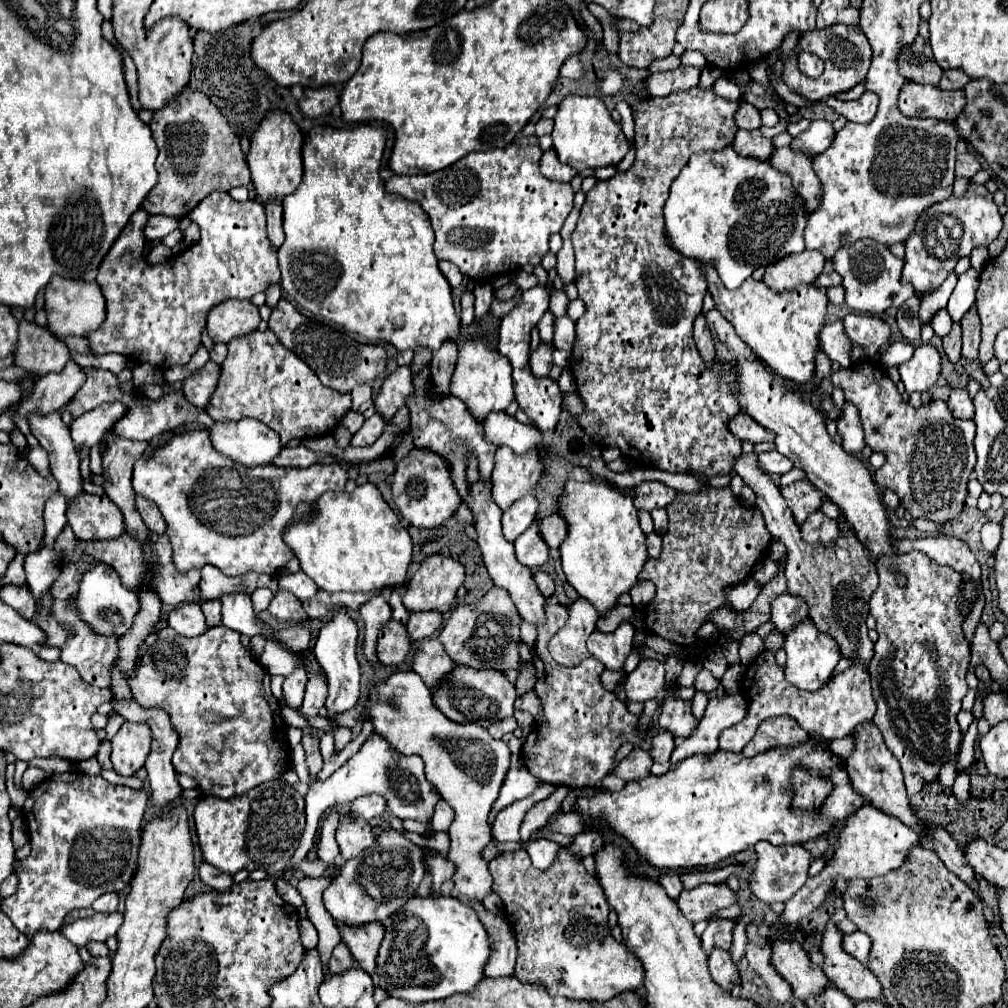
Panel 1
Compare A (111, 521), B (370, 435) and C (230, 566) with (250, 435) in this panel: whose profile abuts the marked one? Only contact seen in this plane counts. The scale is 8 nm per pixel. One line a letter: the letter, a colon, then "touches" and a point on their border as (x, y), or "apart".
A: apart
B: apart
C: touches (231, 457)

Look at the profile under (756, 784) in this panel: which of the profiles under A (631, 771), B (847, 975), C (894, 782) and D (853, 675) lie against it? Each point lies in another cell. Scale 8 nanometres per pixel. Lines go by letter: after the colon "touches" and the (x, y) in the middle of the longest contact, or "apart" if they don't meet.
A: touches (639, 779)
B: apart
C: touches (853, 787)
D: touches (729, 751)

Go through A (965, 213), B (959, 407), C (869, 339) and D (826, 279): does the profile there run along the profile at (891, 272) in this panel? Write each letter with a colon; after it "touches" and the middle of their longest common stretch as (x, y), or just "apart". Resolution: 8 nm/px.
A: touches (906, 282)
B: apart
C: touches (865, 314)
D: touches (837, 272)

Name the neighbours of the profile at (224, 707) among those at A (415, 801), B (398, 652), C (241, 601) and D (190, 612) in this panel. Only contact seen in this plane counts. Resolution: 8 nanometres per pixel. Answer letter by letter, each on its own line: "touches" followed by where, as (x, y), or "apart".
A: touches (289, 746)
B: apart
C: touches (231, 628)
D: touches (186, 636)

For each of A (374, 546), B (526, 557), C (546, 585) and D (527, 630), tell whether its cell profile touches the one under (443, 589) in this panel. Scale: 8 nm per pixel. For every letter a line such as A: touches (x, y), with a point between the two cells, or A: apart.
A: touches (408, 581)
B: apart
C: apart
D: apart

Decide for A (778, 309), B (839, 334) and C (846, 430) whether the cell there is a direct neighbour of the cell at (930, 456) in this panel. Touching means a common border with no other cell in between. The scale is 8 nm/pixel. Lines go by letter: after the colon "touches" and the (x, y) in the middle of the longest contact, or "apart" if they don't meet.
A: touches (811, 375)
B: touches (826, 353)
C: touches (860, 419)

